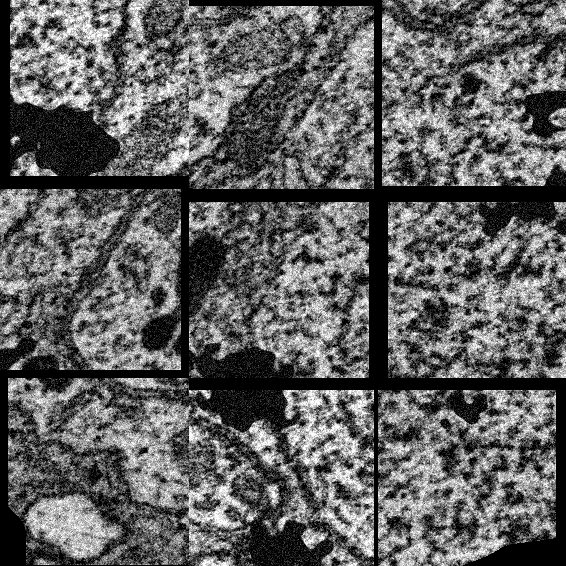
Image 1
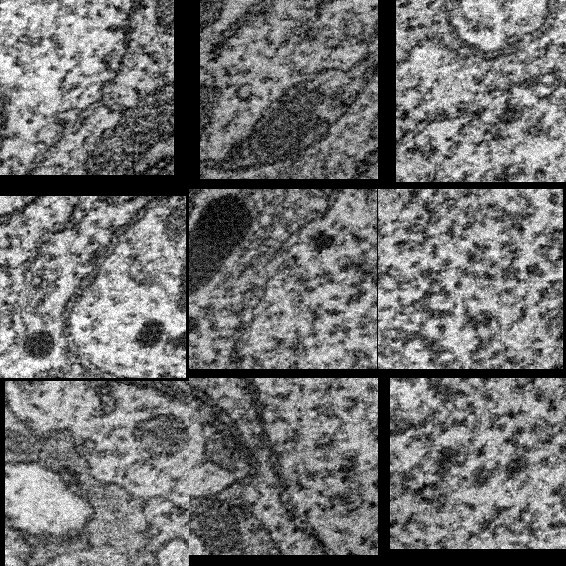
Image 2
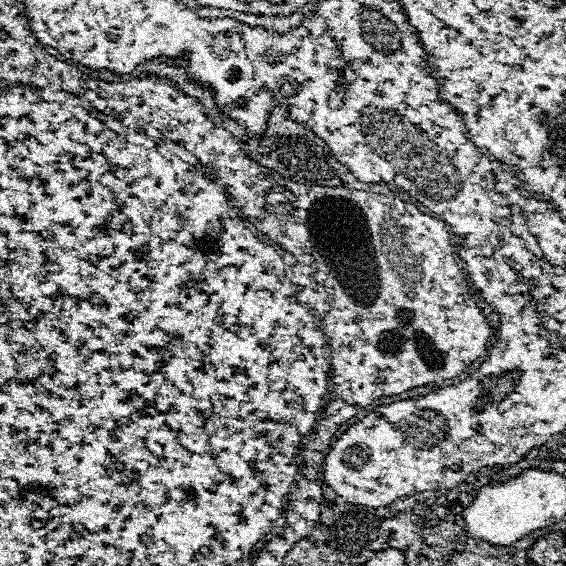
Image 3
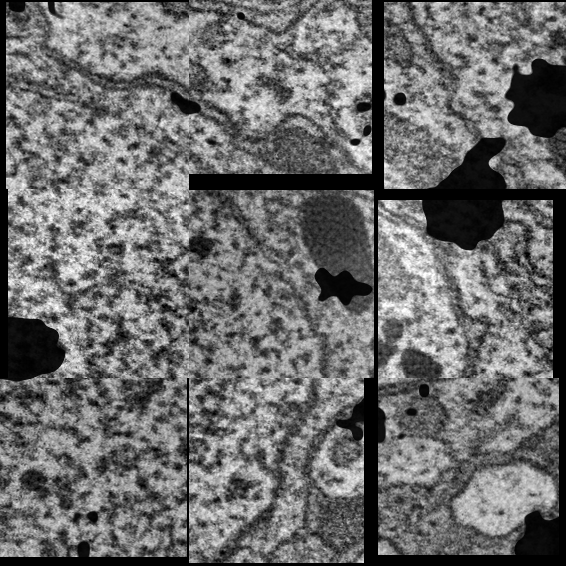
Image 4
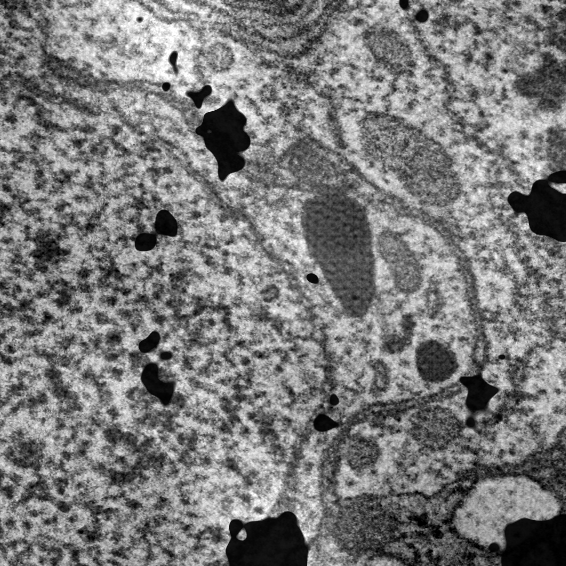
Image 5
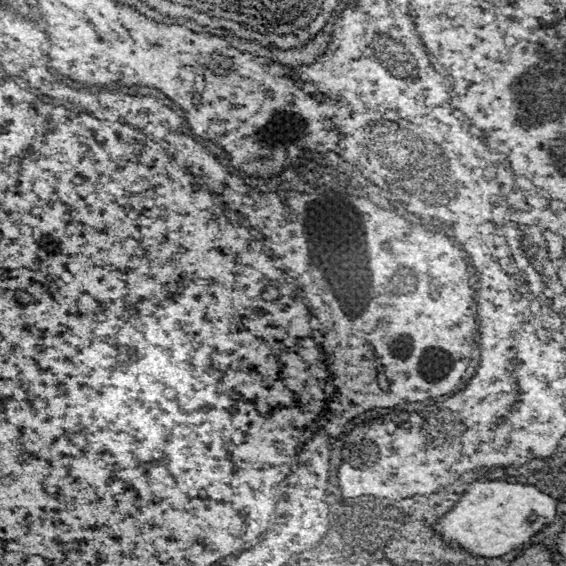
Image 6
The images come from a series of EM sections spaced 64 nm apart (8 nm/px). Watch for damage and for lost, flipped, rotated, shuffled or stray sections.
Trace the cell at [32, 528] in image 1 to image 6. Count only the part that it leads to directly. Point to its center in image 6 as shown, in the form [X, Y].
[494, 517]

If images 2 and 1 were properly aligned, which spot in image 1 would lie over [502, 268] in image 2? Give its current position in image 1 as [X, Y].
[511, 254]

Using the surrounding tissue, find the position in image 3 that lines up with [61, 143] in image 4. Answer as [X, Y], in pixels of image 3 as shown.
[55, 141]

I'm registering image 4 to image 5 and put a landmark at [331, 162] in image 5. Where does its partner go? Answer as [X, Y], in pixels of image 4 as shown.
[325, 147]

